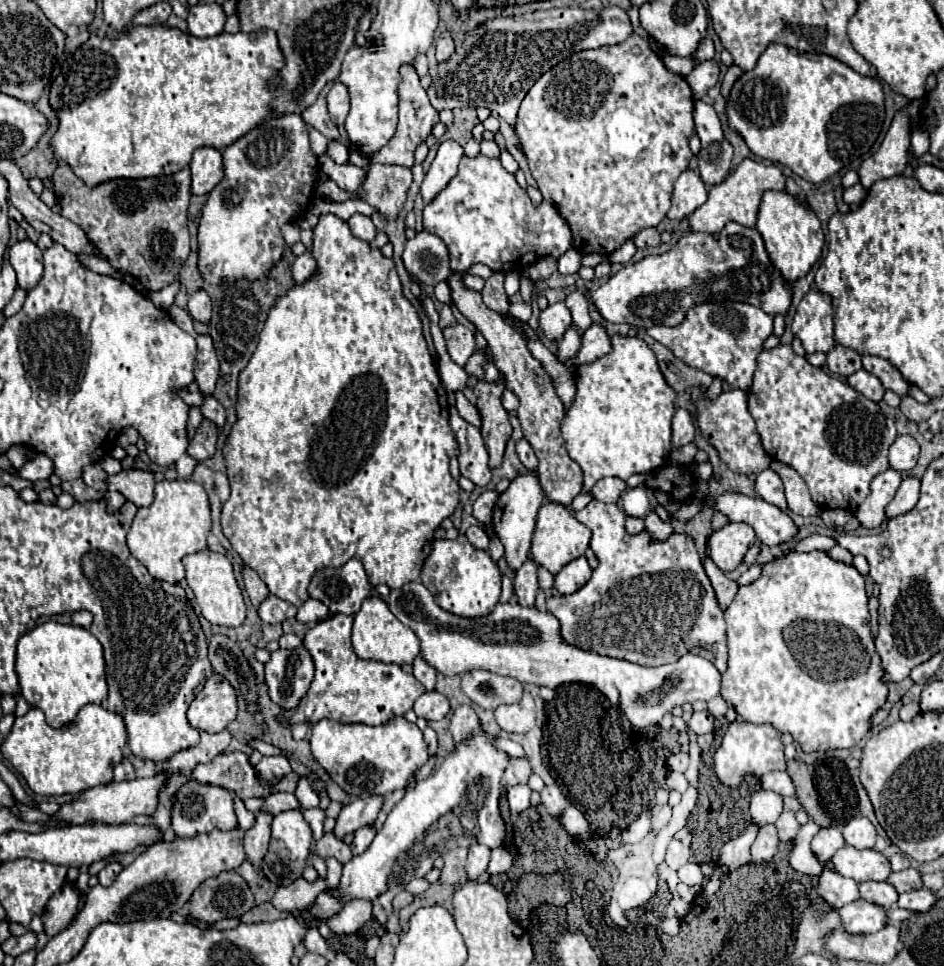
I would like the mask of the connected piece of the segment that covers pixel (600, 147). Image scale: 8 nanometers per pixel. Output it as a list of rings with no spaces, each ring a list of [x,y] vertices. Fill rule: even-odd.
[[[632,33],[626,41],[618,43],[618,45],[606,45],[606,47],[598,47],[598,49],[590,49],[590,51],[580,51],[570,55],[568,59],[564,59],[562,63],[558,63],[556,67],[552,67],[550,71],[546,71],[536,83],[534,87],[528,91],[528,95],[524,97],[520,111],[518,111],[518,119],[516,119],[516,135],[522,143],[524,155],[528,159],[532,177],[538,183],[538,189],[542,191],[544,199],[552,201],[558,207],[558,213],[566,219],[566,223],[570,225],[572,231],[572,241],[574,241],[574,249],[584,253],[600,253],[600,255],[610,255],[612,251],[616,251],[624,241],[632,239],[638,231],[646,229],[646,227],[656,227],[664,217],[666,211],[670,209],[670,191],[674,185],[674,179],[678,179],[678,175],[682,171],[688,169],[688,161],[692,157],[692,151],[688,147],[688,139],[694,133],[694,97],[692,97],[692,89],[686,83],[684,77],[670,73],[662,59],[648,47],[648,43]]]

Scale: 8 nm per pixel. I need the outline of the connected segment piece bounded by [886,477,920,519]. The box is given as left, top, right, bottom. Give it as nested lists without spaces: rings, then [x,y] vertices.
[[[912,477],[904,479],[900,489],[896,491],[894,499],[886,507],[886,519],[892,519],[892,517],[908,513],[918,501],[918,493],[920,493],[920,481],[912,479]]]

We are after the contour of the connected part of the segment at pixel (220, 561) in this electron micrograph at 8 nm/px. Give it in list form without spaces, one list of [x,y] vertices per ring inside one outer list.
[[[204,549],[200,553],[186,555],[184,567],[186,567],[188,587],[194,591],[196,601],[200,605],[200,611],[210,623],[224,625],[224,627],[238,627],[238,625],[244,623],[246,603],[244,603],[242,591],[240,591],[240,587],[236,583],[232,563],[224,555],[218,555],[218,553],[212,553],[212,551]]]

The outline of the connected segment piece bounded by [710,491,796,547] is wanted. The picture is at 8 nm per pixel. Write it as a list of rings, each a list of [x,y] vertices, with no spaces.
[[[726,491],[718,495],[710,507],[726,515],[730,521],[744,521],[756,531],[756,537],[770,547],[792,539],[796,533],[792,519],[784,511],[758,497],[754,499],[742,493]]]

